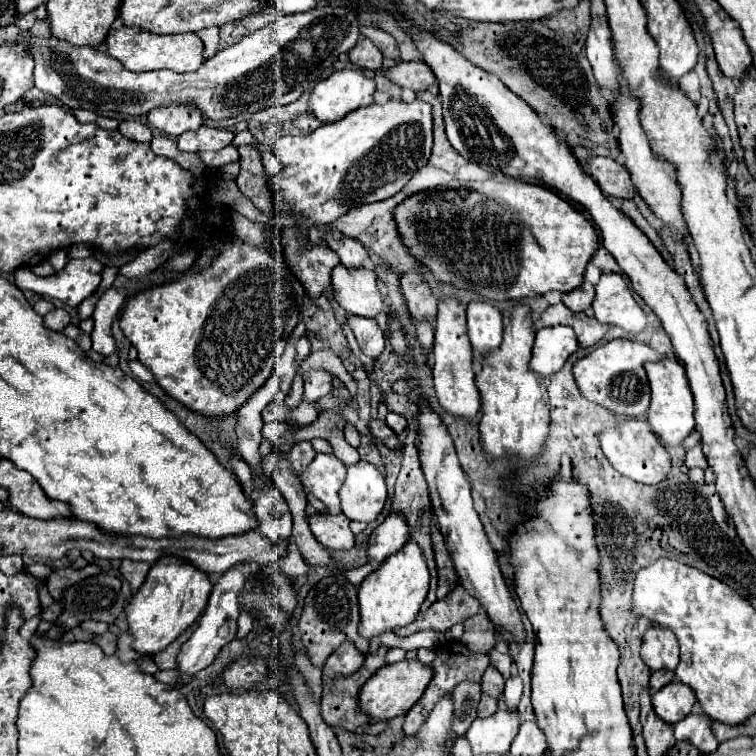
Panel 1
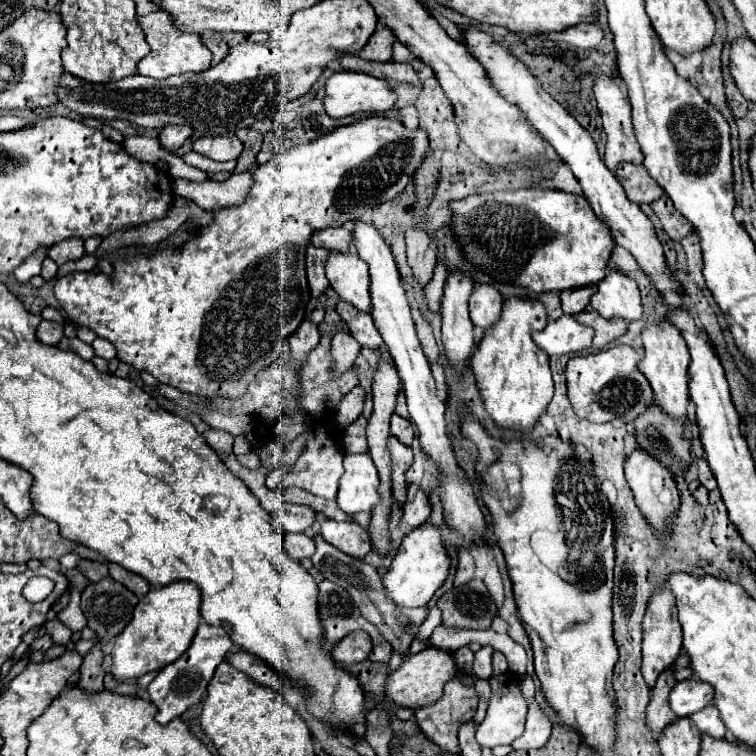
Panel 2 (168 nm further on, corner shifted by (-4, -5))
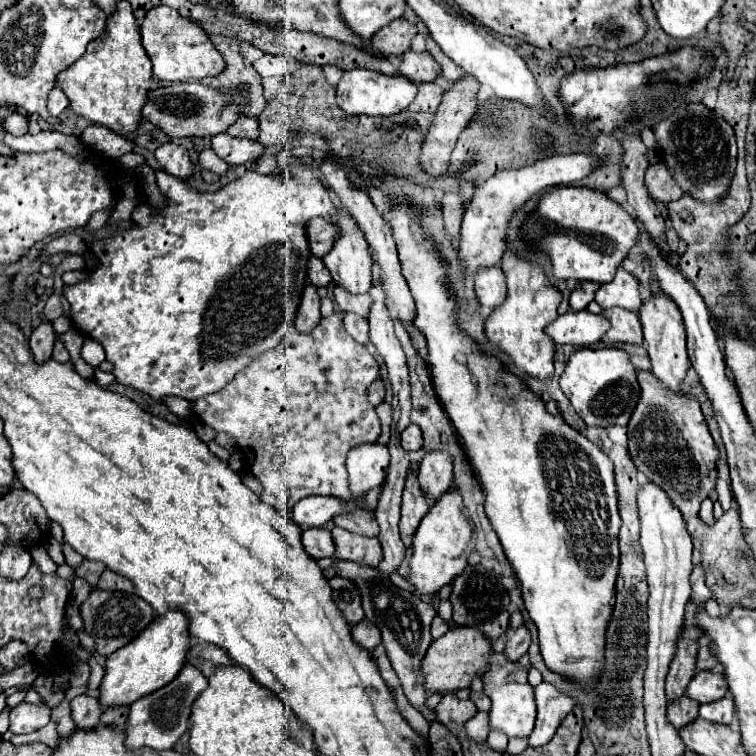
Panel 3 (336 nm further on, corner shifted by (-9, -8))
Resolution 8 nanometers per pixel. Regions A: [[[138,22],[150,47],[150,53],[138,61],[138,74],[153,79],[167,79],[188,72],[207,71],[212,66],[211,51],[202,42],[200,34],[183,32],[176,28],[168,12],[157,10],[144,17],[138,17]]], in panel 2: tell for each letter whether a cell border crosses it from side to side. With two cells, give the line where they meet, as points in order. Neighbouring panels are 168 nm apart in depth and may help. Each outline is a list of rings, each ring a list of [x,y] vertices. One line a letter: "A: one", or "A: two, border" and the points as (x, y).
A: one

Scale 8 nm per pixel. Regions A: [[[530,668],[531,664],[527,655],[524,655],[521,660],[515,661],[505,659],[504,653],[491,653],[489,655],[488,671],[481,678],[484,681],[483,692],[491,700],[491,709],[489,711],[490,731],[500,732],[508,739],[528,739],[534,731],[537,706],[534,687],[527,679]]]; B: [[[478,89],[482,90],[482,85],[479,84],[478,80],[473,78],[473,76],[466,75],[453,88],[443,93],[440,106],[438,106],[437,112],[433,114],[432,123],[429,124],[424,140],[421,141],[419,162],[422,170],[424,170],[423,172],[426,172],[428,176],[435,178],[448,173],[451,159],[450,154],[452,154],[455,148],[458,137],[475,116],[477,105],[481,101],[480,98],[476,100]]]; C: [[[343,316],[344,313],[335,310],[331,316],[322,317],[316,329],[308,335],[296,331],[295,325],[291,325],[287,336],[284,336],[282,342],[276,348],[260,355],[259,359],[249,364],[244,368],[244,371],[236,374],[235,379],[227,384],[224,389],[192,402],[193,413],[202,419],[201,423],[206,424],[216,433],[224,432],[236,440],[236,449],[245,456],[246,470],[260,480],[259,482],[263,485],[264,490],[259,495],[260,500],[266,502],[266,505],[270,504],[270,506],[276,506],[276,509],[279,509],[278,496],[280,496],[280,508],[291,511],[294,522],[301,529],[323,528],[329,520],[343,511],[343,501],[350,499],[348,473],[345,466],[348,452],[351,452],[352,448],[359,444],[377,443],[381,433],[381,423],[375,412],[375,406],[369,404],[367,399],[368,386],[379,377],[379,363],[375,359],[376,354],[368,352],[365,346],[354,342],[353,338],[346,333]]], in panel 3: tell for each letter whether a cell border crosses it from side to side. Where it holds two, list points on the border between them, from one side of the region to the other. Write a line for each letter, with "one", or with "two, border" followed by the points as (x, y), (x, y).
A: one
B: one
C: two, border (343, 500), (332, 495), (307, 495), (293, 507), (292, 511)

